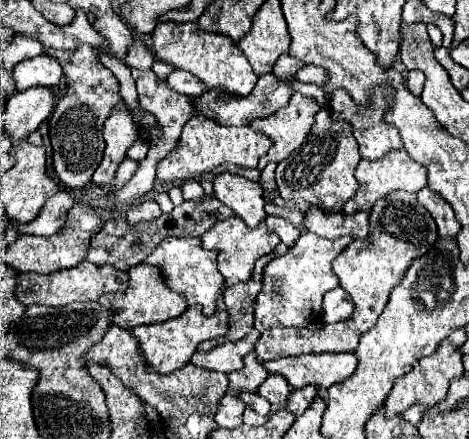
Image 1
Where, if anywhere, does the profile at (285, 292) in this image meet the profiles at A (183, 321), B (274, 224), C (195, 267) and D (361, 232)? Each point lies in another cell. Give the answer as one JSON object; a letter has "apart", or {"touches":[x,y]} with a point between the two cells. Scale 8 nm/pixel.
{"A":"apart","B":{"touches":[296,239]},"C":"apart","D":{"touches":[329,238]}}

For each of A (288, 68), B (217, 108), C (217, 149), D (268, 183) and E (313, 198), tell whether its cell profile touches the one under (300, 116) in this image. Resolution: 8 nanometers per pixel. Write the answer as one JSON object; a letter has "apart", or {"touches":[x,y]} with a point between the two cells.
{"A":"apart","B":{"touches":[273,112]},"C":{"touches":[263,135]},"D":{"touches":[267,164]},"E":{"touches":[305,138]}}

